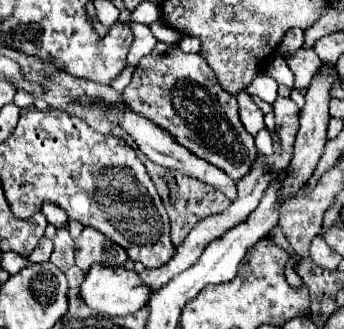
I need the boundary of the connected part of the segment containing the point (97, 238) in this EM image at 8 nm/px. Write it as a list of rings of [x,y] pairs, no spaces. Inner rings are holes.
[[[85,227],[81,235],[75,239],[75,261],[77,265],[87,271],[93,263],[111,263],[117,259],[117,267],[123,267],[127,261],[127,253],[117,245],[117,257],[113,257],[111,239],[107,239],[103,233],[95,231],[93,227]]]

